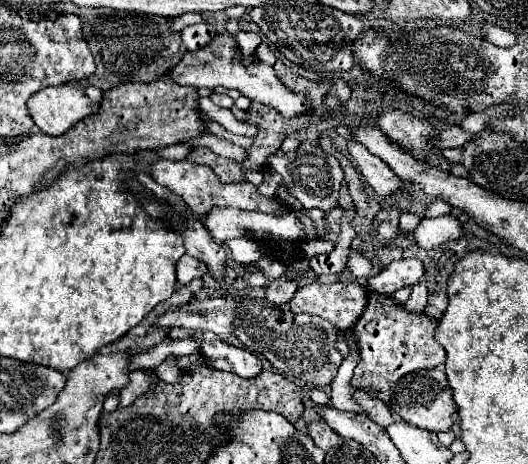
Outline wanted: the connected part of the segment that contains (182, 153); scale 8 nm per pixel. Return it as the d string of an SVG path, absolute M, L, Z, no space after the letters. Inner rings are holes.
M178 143L178 145L170 145L166 149L160 149L156 151L160 159L174 159L174 161L180 161L184 159L188 153L190 153L190 147L186 147L184 143Z

